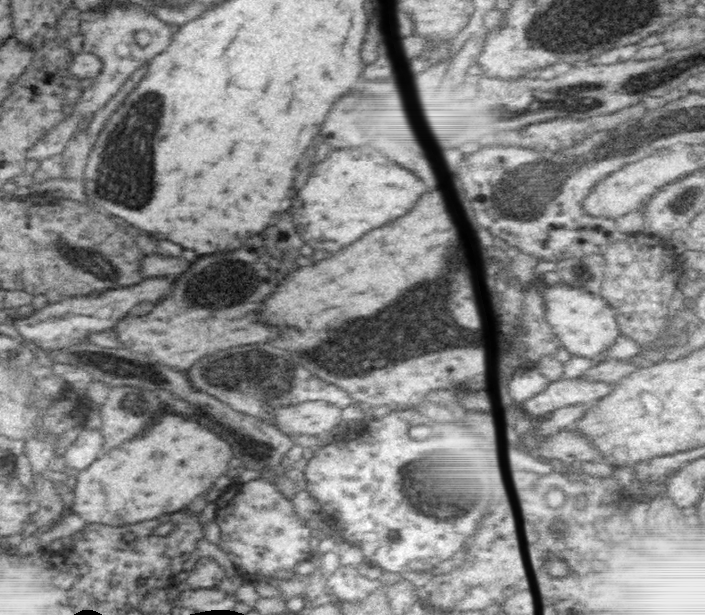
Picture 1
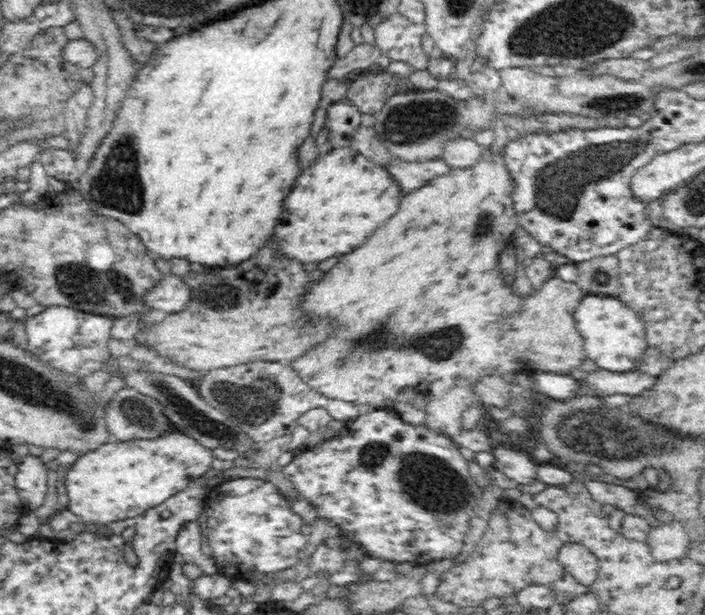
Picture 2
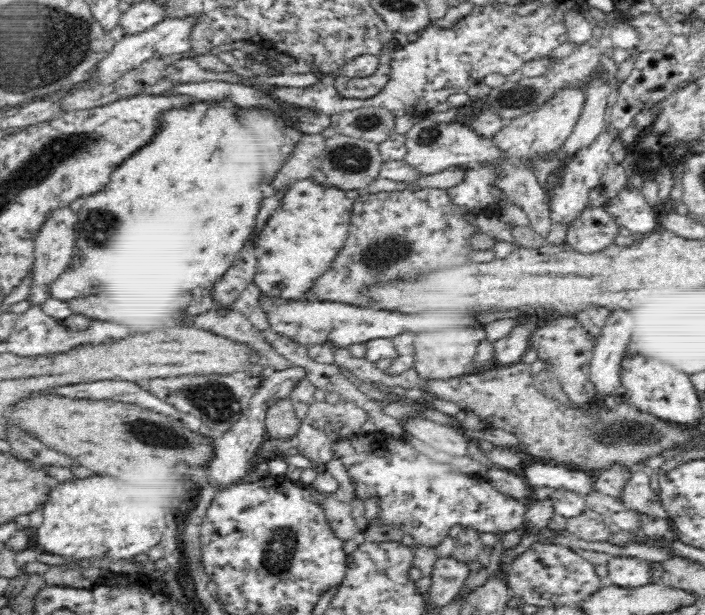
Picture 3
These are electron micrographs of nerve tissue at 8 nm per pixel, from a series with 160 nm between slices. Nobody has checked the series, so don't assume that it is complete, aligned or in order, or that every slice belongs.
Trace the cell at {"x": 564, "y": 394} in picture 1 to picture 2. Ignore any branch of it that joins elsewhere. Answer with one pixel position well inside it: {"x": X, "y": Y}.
{"x": 603, "y": 384}

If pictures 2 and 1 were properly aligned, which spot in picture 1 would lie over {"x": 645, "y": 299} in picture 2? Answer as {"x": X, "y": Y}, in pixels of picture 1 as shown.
{"x": 630, "y": 304}

